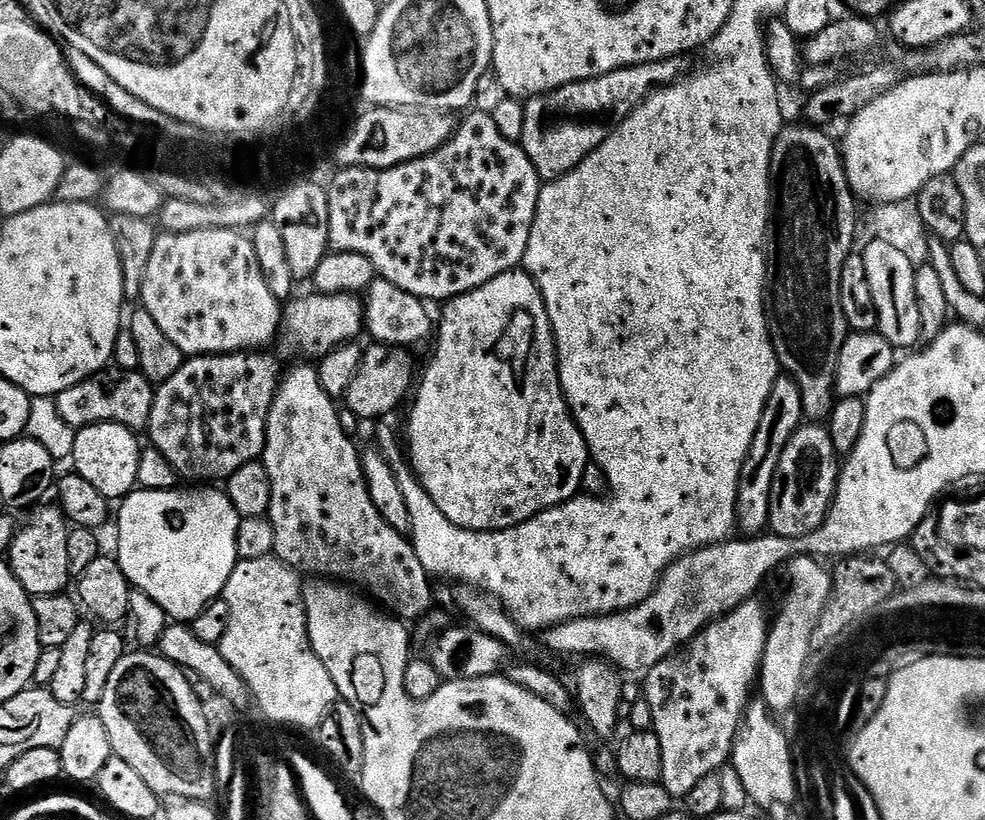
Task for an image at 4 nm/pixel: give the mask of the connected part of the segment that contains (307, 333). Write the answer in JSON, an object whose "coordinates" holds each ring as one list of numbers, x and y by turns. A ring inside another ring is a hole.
{"coordinates":[[334,293,332,295,321,295,321,294,311,294,312,296,304,296,299,300,299,298,293,299,291,302,285,303,282,308,282,340,285,340,284,348,292,356,300,356,296,358,303,358,308,362,318,362,326,354,330,354,335,348,339,348,342,344,353,343,357,339,356,335,363,333,365,331,365,301,361,299,359,295,348,295,346,293]]}

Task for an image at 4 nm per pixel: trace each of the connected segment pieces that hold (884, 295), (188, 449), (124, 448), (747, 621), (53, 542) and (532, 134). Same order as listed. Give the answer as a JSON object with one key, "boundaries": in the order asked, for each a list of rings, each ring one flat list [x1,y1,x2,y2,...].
{"boundaries":[[[870,241,862,249,862,255,866,262,866,279,870,283,874,302,876,302,878,316,876,330,897,350,903,348,910,350,917,347,921,341,921,319,914,287,917,269,896,247,882,241]],[[257,350,254,352,230,352,222,356,194,356,185,359,184,365,165,384,159,385,155,389,156,397,154,406,150,410,150,422,148,423,147,435,152,435,151,447,156,448,174,466,174,470,179,472,181,477,188,482,226,482,234,474,234,470,242,470,242,466,257,463,264,455,264,443,266,442,266,430,268,429,268,415,270,406,278,399,278,389,282,379,280,364,271,356,271,351]],[[91,424,77,431,70,464,110,502,119,502,137,487,141,441,137,433,121,424]],[[753,598,742,602,736,609,729,610,724,616,720,616,711,623,705,625,703,629,692,640,689,640,683,647,665,657,664,660,658,662,653,668,649,669,644,680,644,692,642,698,646,702,650,702,650,710,654,713,654,722,652,723,652,731,658,734,658,743,662,746,662,774,660,775,660,783,664,785,669,794,673,798,683,798,690,794,690,790,694,790,694,785,702,778,719,773,723,764,727,765,732,759,732,747,735,744,735,736,738,734,740,723,743,722,744,712,747,710,750,701,754,696,754,689,757,687,760,679,760,663,764,657,766,650,766,642,768,641,768,630,770,627,770,612,764,609,764,604,760,598]],[[40,506,31,513,32,521,17,531,12,539,12,545,6,553,6,563,12,569,14,578,27,590,29,596,59,596,64,588,73,583,74,577,70,570,70,557,66,538,70,531,70,525,64,518,59,507,44,508]],[[681,54,626,66,598,78,567,84,544,96,525,99,526,123,518,143,530,162,536,164,541,181,557,180,574,171,595,148,606,142,612,129,634,114,648,97,689,75,688,60,687,55]]]}

